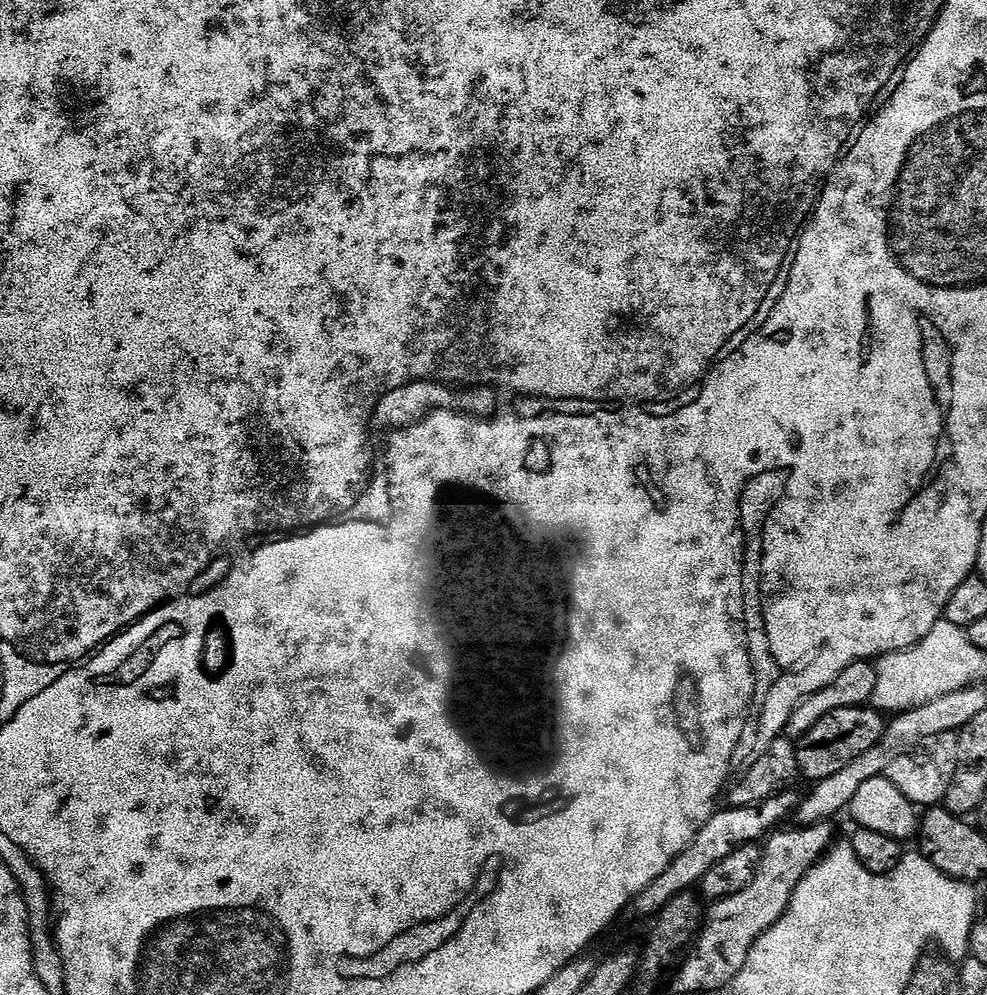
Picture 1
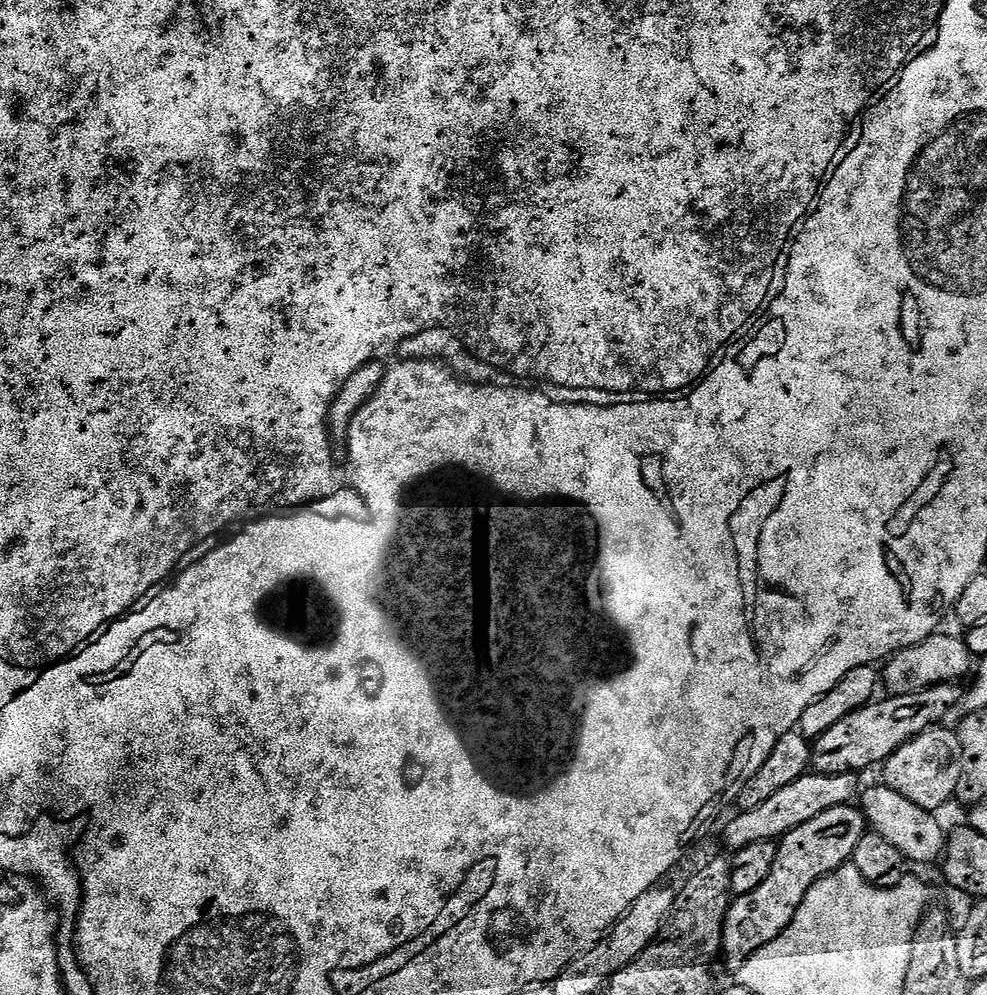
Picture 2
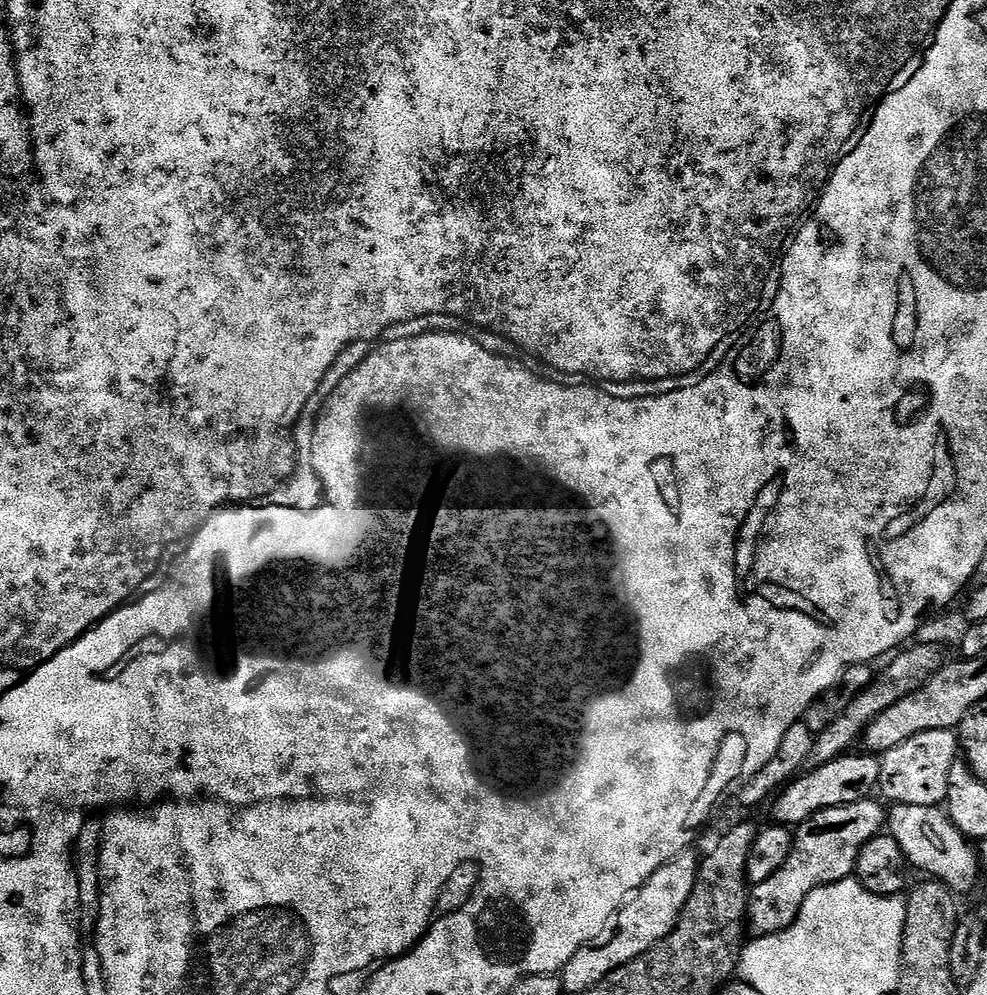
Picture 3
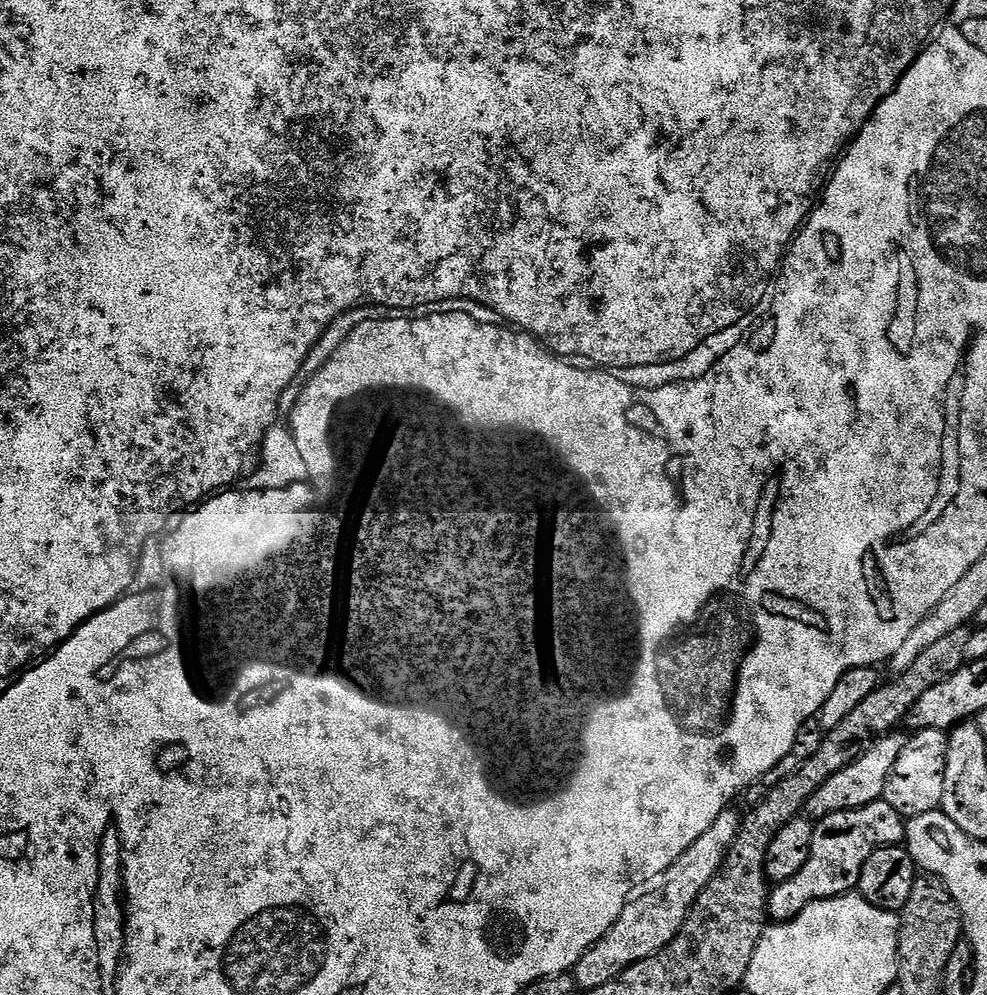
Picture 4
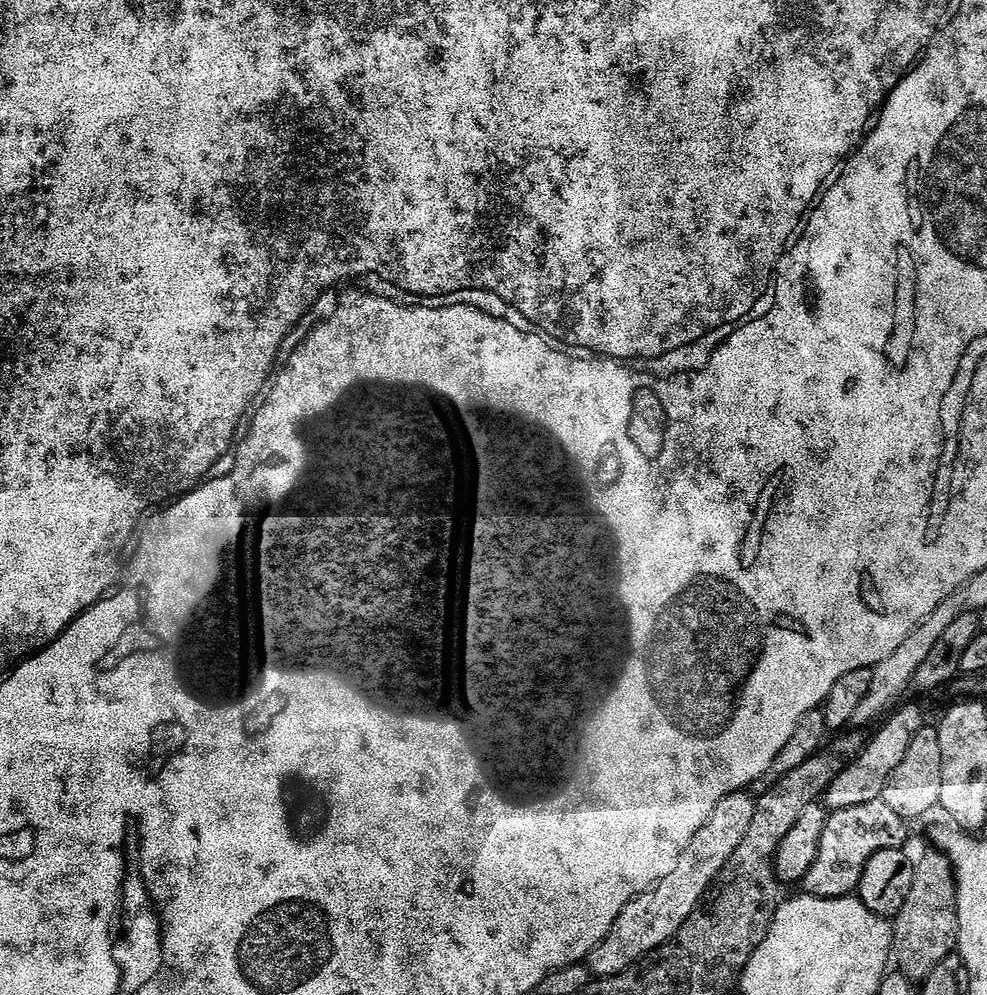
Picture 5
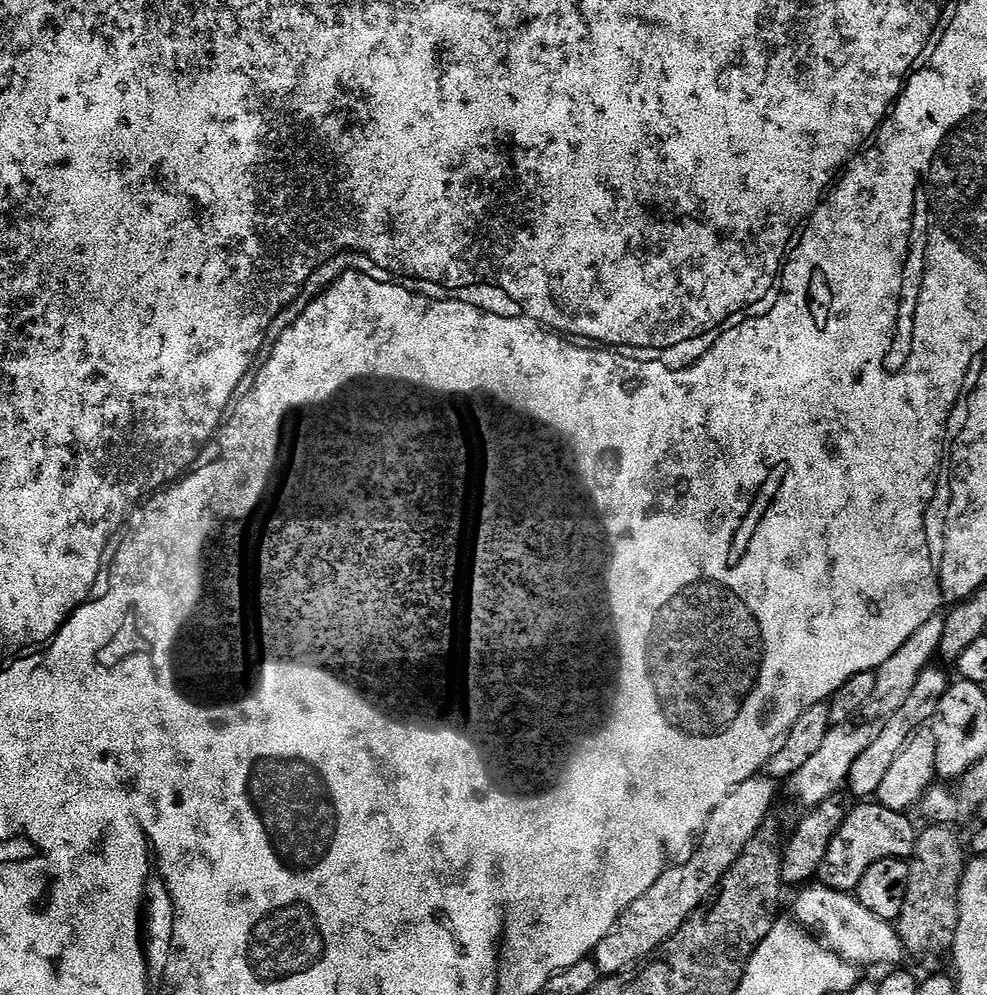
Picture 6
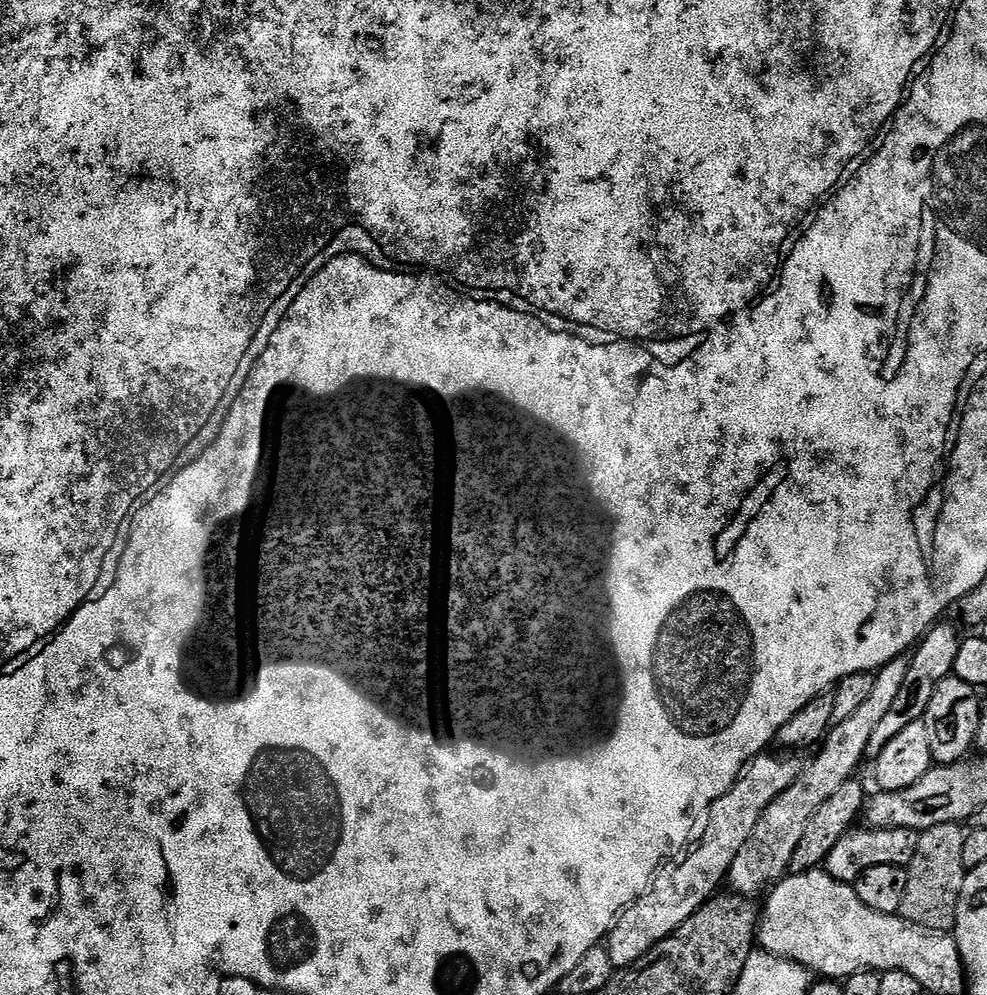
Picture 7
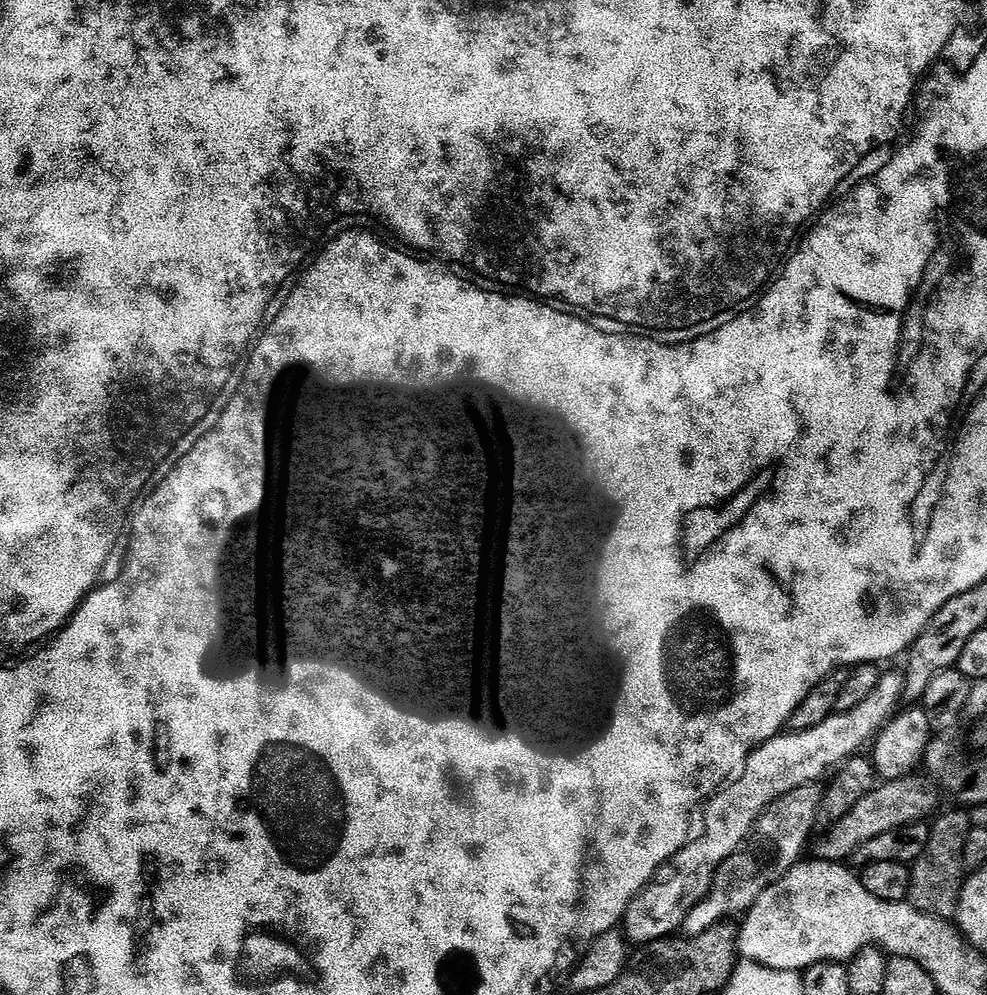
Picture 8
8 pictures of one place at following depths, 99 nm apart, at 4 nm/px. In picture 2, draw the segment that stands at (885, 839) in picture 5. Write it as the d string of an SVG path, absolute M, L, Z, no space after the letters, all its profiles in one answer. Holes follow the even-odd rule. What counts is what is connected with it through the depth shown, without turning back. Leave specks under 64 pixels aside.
M843 804L834 806L830 810L822 810L822 814L818 814L816 818L810 818L810 822L802 822L802 826L794 826L794 830L781 836L776 846L774 868L770 876L762 882L762 886L750 890L750 894L735 897L728 905L728 913L724 918L723 959L728 959L733 966L745 964L755 952L777 940L790 926L790 922L794 922L812 886L823 876L829 876L831 872L836 872L841 866L851 861L854 846L858 846L865 831L866 821L863 811L852 804Z

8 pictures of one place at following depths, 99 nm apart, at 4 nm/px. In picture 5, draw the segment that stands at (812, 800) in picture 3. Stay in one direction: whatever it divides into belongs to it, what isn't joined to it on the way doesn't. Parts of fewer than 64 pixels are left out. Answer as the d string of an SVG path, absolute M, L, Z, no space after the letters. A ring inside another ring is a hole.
M907 704L897 707L875 729L876 737L873 740L871 737L859 757L853 759L834 778L834 782L822 797L823 803L832 812L846 810L850 806L862 806L866 802L874 802L883 797L894 770L902 766L902 758L906 758L906 750L910 750L910 742L914 742L914 738L918 738L918 734L926 726L923 710L916 704Z

